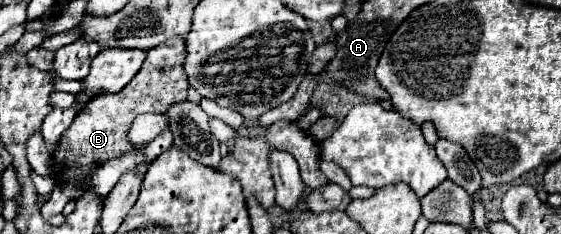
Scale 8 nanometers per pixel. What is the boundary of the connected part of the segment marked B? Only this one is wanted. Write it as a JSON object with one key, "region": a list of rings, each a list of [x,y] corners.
{"region":[[[170,38],[170,42],[164,42],[162,46],[156,46],[154,50],[148,52],[140,72],[136,74],[134,80],[130,80],[128,86],[124,86],[118,94],[98,94],[94,96],[92,100],[86,102],[86,106],[76,114],[72,126],[66,130],[66,134],[62,136],[54,156],[52,156],[52,162],[54,162],[54,174],[58,178],[58,182],[68,182],[68,180],[86,180],[90,176],[90,172],[104,164],[106,160],[112,160],[128,150],[138,150],[134,144],[130,144],[126,140],[126,134],[134,122],[134,118],[138,114],[144,114],[144,112],[154,112],[154,114],[166,114],[168,108],[174,104],[174,102],[182,102],[186,100],[186,90],[188,90],[188,78],[186,78],[186,72],[184,72],[184,62],[186,58],[186,46],[184,46],[184,40],[182,38]]]}

